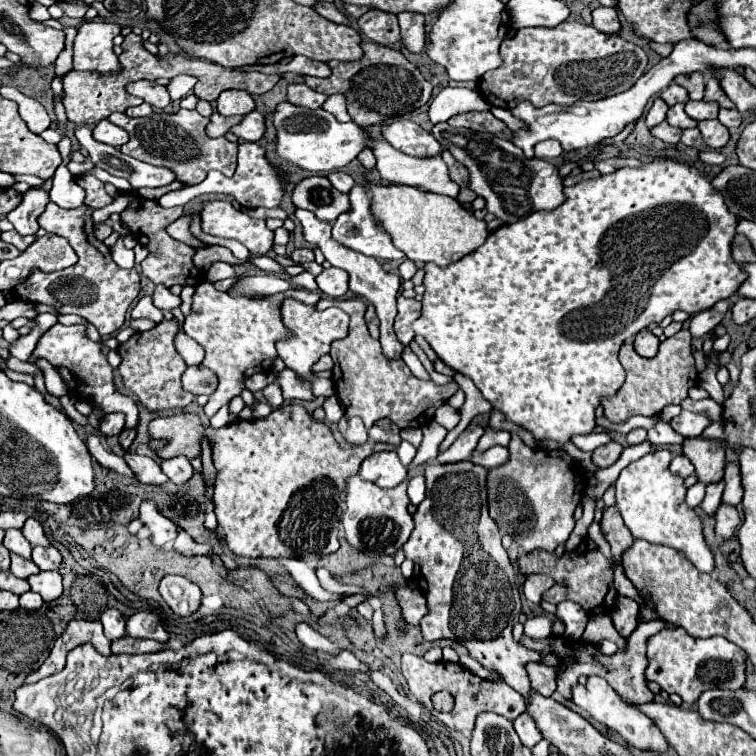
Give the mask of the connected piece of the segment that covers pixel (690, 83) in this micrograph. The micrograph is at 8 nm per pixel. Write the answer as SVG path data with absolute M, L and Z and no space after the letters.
M700 71L690 73L690 75L678 75L678 77L674 77L674 81L688 91L690 99L702 99L704 97L706 81L704 81L704 75Z

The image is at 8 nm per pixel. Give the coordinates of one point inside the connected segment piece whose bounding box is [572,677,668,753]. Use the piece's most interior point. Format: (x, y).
(597, 697)

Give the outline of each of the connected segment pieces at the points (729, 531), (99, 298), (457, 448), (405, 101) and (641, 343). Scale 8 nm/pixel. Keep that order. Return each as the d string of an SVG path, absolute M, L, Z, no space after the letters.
M722 503L716 511L716 535L720 539L730 539L738 525L740 525L740 515L738 515L736 507Z
M48 203L38 223L46 231L68 237L80 259L72 267L52 273L32 269L32 273L14 287L14 295L20 297L22 301L46 303L58 309L60 313L76 313L86 321L92 321L102 337L118 331L124 325L124 317L130 303L136 299L140 291L140 273L136 269L122 269L112 261L110 249L94 237L92 209L86 205L78 209L62 209L56 203Z
M470 425L454 443L450 449L446 449L444 453L438 453L436 461L446 465L446 463L460 463L460 461L466 461L472 457L472 451L476 449L476 443L480 439L480 435L484 433L482 427L478 425Z
M372 41L362 43L362 59L358 61L330 61L332 75L328 79L304 77L304 83L324 95L342 93L348 99L348 113L354 123L368 127L374 123L384 123L394 117L412 113L414 109L424 107L432 97L432 83L424 79L420 69L412 65L398 49L384 47Z
M646 329L640 331L640 333L636 335L636 341L634 341L634 349L636 349L636 353L642 355L642 357L646 357L646 359L656 357L656 353L658 353L658 345L660 345L660 339L658 339L654 333L646 331Z

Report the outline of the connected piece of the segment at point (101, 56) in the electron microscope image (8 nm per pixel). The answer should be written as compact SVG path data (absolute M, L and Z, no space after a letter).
M84 21L74 41L74 69L80 71L118 71L112 39L120 33L118 23Z

